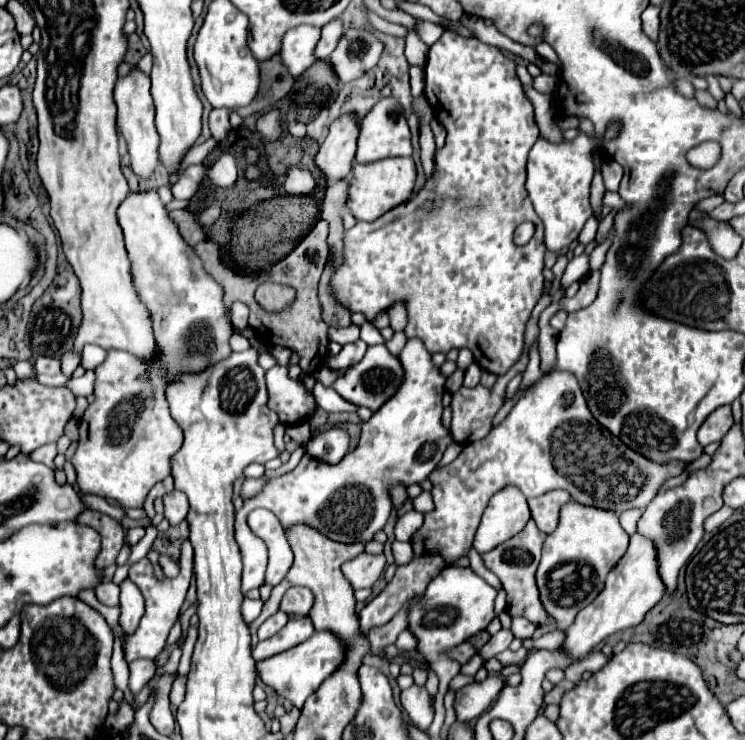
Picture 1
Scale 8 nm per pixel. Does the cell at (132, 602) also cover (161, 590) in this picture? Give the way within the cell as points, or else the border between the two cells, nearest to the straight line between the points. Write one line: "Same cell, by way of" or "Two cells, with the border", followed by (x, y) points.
Two cells, with the border (144, 600), (144, 604), (146, 607), (144, 612)

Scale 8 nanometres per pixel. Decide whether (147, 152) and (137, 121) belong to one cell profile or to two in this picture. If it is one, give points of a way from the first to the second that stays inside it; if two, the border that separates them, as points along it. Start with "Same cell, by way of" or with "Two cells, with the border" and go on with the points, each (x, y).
Same cell, by way of (137, 137)

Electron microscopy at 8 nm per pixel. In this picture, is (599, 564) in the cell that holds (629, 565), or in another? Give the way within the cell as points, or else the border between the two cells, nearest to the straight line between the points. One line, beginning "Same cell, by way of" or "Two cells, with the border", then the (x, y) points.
Two cells, with the border (565, 631), (571, 626), (579, 611), (587, 607), (589, 603), (592, 603), (595, 597), (603, 591), (609, 571), (627, 552), (630, 536)

